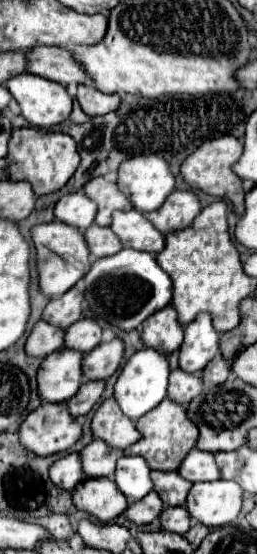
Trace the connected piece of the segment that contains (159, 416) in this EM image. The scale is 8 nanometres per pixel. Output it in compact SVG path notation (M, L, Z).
M163 399L151 413L143 415L137 421L137 429L143 433L143 437L141 437L141 441L127 447L125 455L141 455L149 463L151 469L159 469L159 471L175 471L177 469L177 463L171 457L173 443L181 443L183 453L189 453L197 445L197 437L199 437L197 427L187 417L187 409L171 399Z

